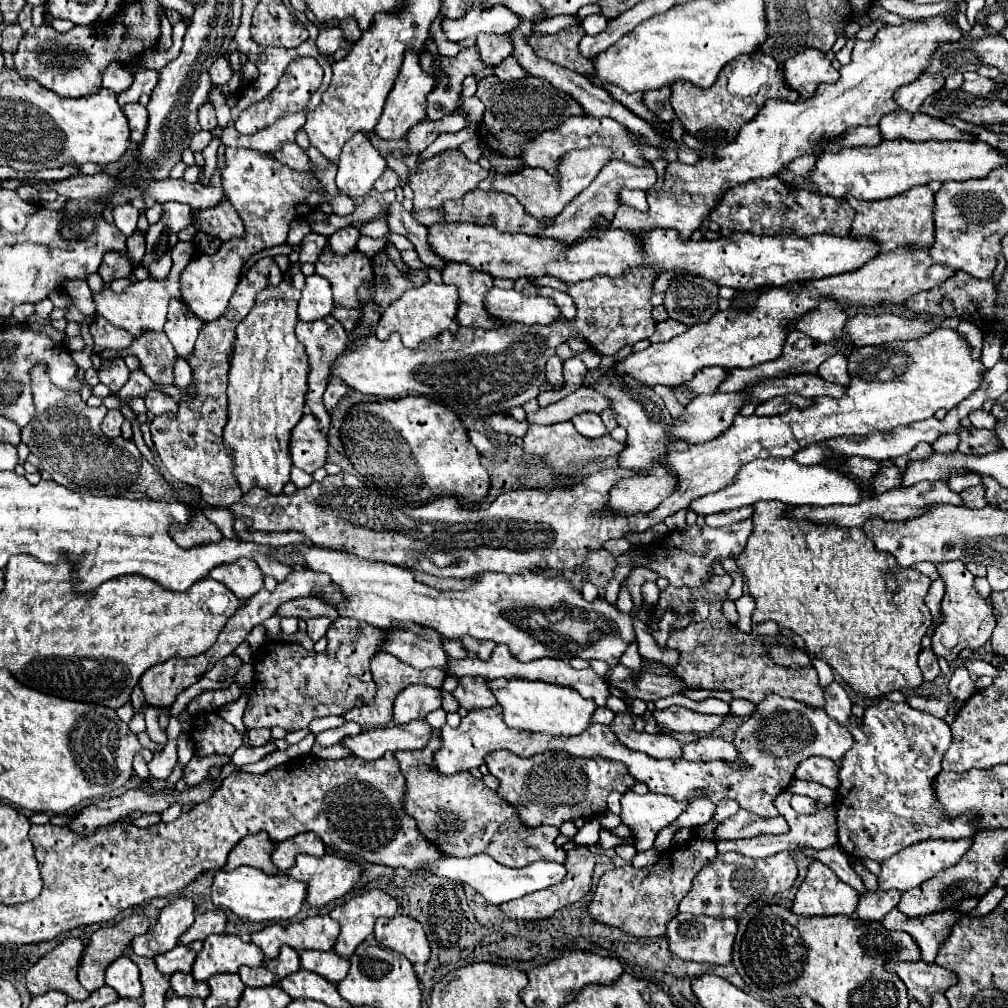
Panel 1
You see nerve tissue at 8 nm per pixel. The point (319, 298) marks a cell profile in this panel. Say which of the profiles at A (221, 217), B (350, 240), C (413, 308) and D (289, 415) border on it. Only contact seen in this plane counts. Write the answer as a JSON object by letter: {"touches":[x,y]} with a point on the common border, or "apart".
{"A":"apart","B":"apart","C":"apart","D":{"touches":[297,306]}}

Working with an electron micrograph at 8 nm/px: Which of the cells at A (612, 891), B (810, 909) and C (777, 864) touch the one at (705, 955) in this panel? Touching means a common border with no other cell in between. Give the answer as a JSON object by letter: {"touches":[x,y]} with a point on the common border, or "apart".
{"A":{"touches":[668,921]},"B":"apart","C":{"touches":[708,915]}}

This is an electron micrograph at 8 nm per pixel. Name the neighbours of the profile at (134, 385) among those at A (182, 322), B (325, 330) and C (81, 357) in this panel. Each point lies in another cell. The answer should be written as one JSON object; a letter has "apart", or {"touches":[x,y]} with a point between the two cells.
{"A":"apart","B":"apart","C":"apart"}

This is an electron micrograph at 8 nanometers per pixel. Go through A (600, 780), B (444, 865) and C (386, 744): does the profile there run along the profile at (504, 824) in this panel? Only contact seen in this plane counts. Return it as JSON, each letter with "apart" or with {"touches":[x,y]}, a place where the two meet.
{"A":{"touches":[518,814]},"B":{"touches":[503,863]},"C":{"touches":[416,749]}}

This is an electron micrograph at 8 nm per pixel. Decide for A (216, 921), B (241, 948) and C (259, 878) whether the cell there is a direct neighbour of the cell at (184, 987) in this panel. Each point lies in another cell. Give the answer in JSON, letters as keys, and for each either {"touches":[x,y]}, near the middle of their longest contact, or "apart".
{"A":"apart","B":{"touches":[197,979]},"C":"apart"}

